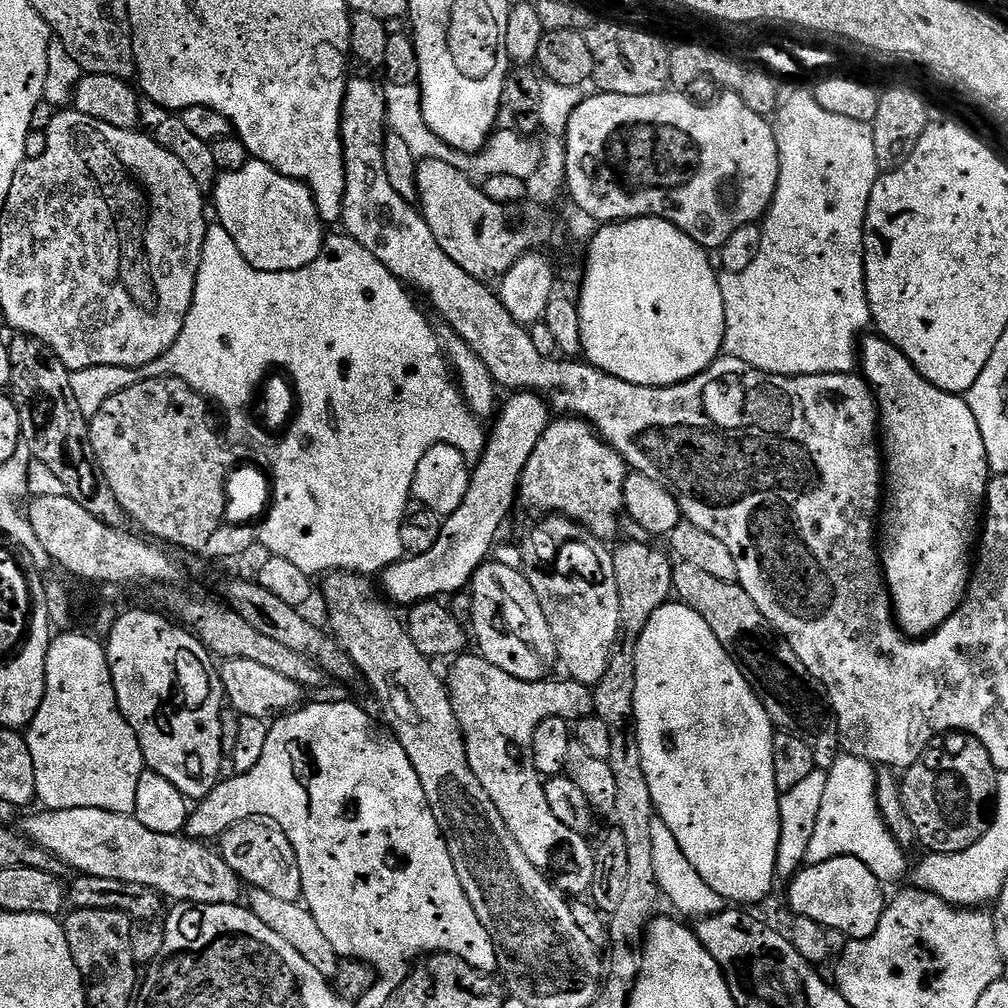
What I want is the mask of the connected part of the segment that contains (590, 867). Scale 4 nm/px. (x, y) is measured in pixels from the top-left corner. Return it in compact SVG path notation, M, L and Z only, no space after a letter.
M461 654L451 661L452 669L446 672L448 693L454 706L454 714L460 723L460 729L466 742L466 752L470 758L470 768L474 770L474 778L482 782L482 790L490 794L490 802L498 806L498 814L502 814L502 822L510 830L510 834L522 846L522 854L530 858L530 862L542 873L547 874L552 883L561 892L572 898L580 898L591 893L596 869L596 854L593 845L588 845L589 837L582 832L570 830L558 818L554 818L554 810L550 810L550 802L546 802L545 781L539 775L520 776L520 759L525 759L526 750L531 749L534 730L538 722L548 716L557 716L569 722L575 722L593 715L596 711L594 691L589 685L571 678L564 680L523 680L514 678L514 674L506 674L506 670L498 670L490 661L479 654Z

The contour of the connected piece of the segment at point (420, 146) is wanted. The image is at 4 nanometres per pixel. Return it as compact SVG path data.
M389 83L385 87L384 93L388 106L388 128L402 134L402 138L410 146L410 150L414 150L417 161L442 158L444 162L450 162L458 171L478 180L485 180L498 174L511 174L514 178L528 181L541 164L542 142L538 138L537 140L532 138L534 136L520 133L517 129L497 129L488 138L484 147L475 154L459 152L440 138L428 124L427 118L424 116L424 94L420 91L419 84Z

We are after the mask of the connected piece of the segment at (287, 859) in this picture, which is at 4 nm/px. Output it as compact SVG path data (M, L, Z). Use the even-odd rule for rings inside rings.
M240 820L219 837L218 851L230 870L234 870L245 885L266 890L266 894L274 894L274 898L282 898L282 902L297 902L303 897L302 874L298 870L294 846L290 838L286 838L282 826L273 820Z

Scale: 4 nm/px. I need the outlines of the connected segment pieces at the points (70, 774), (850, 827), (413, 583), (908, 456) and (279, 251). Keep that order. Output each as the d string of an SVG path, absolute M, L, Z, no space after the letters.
M64 630L53 635L52 644L46 654L46 690L42 698L42 706L38 706L38 714L34 714L32 723L26 729L26 739L30 746L30 758L34 758L34 782L36 783L36 800L48 810L74 810L75 808L93 808L94 810L110 810L114 814L133 815L136 810L136 795L138 794L138 778L146 770L144 755L138 746L138 738L134 730L130 730L130 722L122 714L118 706L118 698L114 694L114 682L108 665L108 649L92 636L84 632Z
M841 754L834 766L827 769L827 773L826 794L822 794L822 810L818 810L818 826L814 826L814 838L810 838L807 863L816 864L839 856L853 856L864 862L882 885L898 883L908 872L908 860L904 857L906 848L896 841L894 834L880 816L880 807L876 801L877 769L862 758Z
M516 390L509 396L512 397L505 404L503 401L495 417L496 425L490 428L482 458L471 469L466 498L441 523L438 542L426 554L408 556L384 569L382 592L393 605L411 606L420 600L448 598L454 592L463 592L471 585L472 576L493 555L496 535L512 507L517 507L520 475L550 423L550 405L545 397L531 390Z
M879 334L871 335L865 335L859 341L858 364L876 395L878 424L882 429L882 456L886 461L886 499L878 528L880 563L901 632L909 638L923 638L941 628L968 595L968 581L974 567L974 545L982 528L992 471L986 442L982 442L982 430L978 430L978 418L974 418L974 410L970 410L967 399L934 386L911 364L906 354L902 354L902 350Z
M252 158L233 172L221 171L216 178L215 192L215 219L234 238L234 246L242 250L242 258L250 266L267 272L285 272L310 266L320 257L326 228L307 184L291 180L269 164Z

